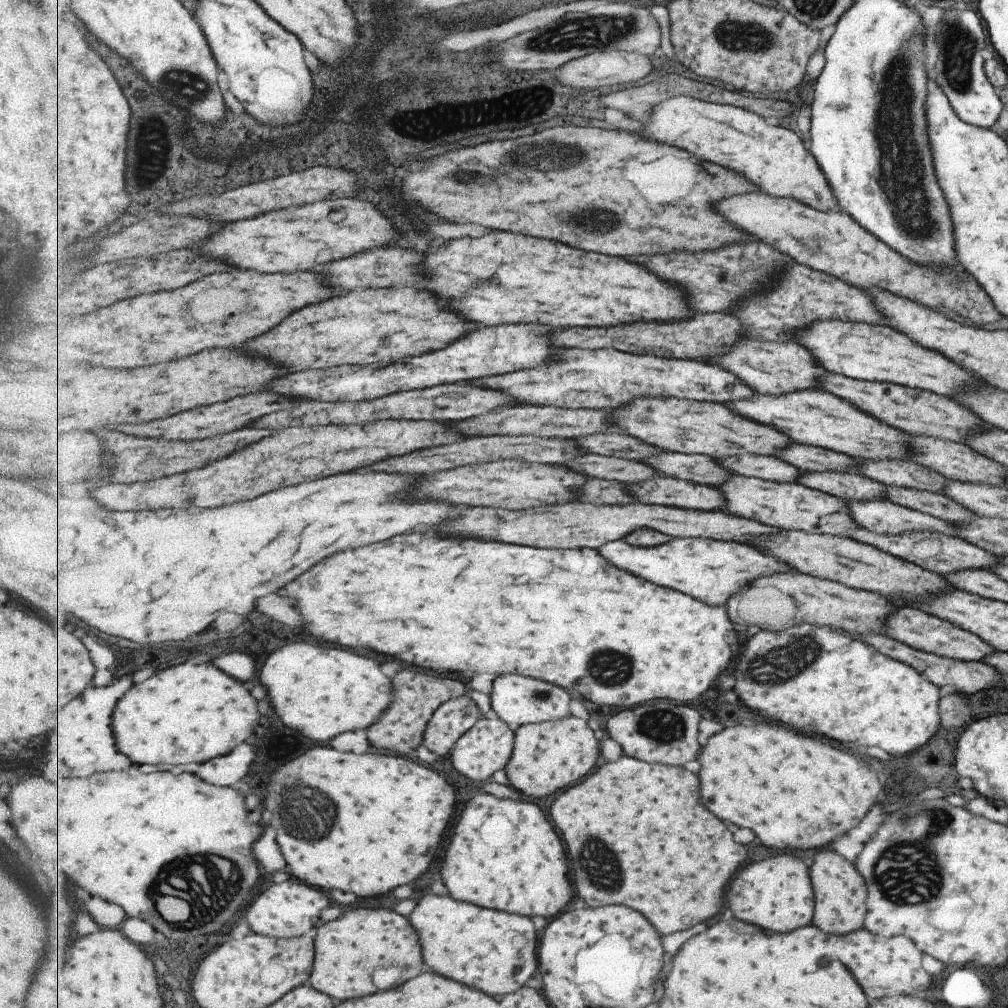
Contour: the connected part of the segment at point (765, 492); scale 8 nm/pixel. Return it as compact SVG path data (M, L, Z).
M731 475L725 483L715 488L726 496L726 508L721 511L743 519L757 521L763 525L777 527L780 530L798 529L807 533L849 537L849 533L859 528L851 518L847 502L801 483L781 483Z

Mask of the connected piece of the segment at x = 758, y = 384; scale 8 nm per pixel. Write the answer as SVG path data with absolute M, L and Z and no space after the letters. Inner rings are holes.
M756 337L740 339L727 353L721 353L718 357L713 357L712 360L705 361L713 364L716 363L724 370L730 371L736 378L741 379L743 383L753 388L755 394L759 395L783 395L806 389L818 390L816 388L816 378L827 373L815 365L812 353L801 344L795 341L765 341Z

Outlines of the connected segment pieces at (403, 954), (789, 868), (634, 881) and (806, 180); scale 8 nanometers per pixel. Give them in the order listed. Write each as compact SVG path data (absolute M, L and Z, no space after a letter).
M349 910L339 920L317 928L314 940L317 958L311 984L337 1000L351 1000L365 994L375 994L379 990L395 988L400 972L401 980L405 982L423 970L419 936L411 922L395 910Z
M777 854L761 862L753 862L739 873L727 897L733 914L739 920L759 924L775 932L791 932L814 922L815 890L810 869L793 854Z
M621 756L617 762L603 764L587 782L565 790L551 806L551 816L567 838L571 862L577 864L577 894L589 904L625 904L647 914L659 934L689 930L711 920L723 908L723 894L731 874L747 858L747 846L737 844L735 834L723 820L711 814L699 798L697 774L663 764L649 764L637 758Z
M679 96L659 102L652 110L650 117L645 122L641 121L641 124L643 124L642 128L635 132L641 139L666 143L668 146L685 150L689 154L695 154L697 158L703 158L707 162L727 166L727 170L747 176L747 180L755 182L755 186L759 186L765 194L791 196L795 200L807 202L809 206L815 206L815 210L819 211L837 209L835 208L837 204L825 184L825 178L821 176L815 164L815 156L803 146L801 138L793 130L787 130L781 126L769 126L755 112L732 105L709 103L694 97Z

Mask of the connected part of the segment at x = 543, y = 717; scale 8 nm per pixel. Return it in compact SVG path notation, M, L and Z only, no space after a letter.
M507 674L503 678L497 678L493 686L493 696L490 697L494 712L514 731L524 725L563 720L571 714L571 694L565 688L519 674Z

